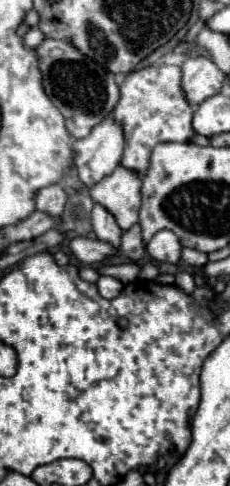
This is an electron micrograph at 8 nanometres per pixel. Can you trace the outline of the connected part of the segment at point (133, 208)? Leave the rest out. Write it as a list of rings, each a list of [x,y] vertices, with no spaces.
[[[116,167],[110,175],[106,175],[106,179],[98,181],[88,191],[92,201],[110,211],[120,229],[128,231],[134,223],[138,223],[140,183],[142,179],[138,173]]]

